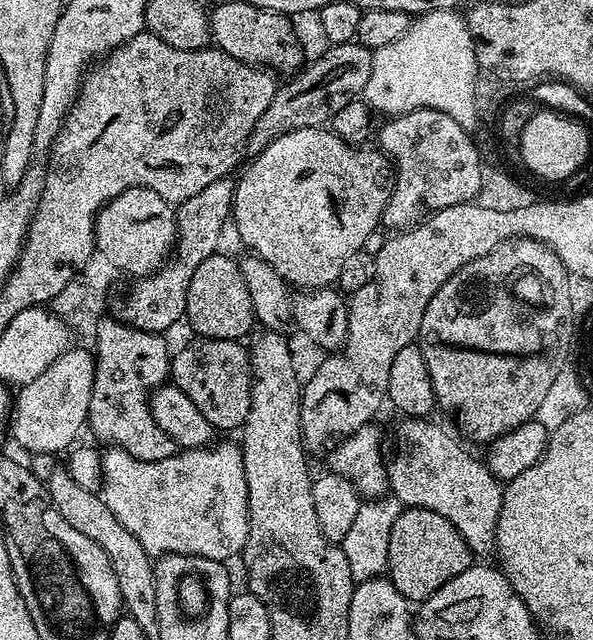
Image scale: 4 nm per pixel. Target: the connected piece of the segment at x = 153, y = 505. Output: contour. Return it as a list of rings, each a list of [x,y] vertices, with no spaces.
[[[238,444],[218,445],[202,449],[177,451],[169,459],[142,461],[133,459],[124,449],[108,448],[102,454],[103,502],[121,519],[125,531],[129,531],[145,547],[152,558],[169,553],[190,553],[193,556],[227,563],[230,557],[238,558],[249,535],[249,511],[247,510],[247,484],[243,451]]]

